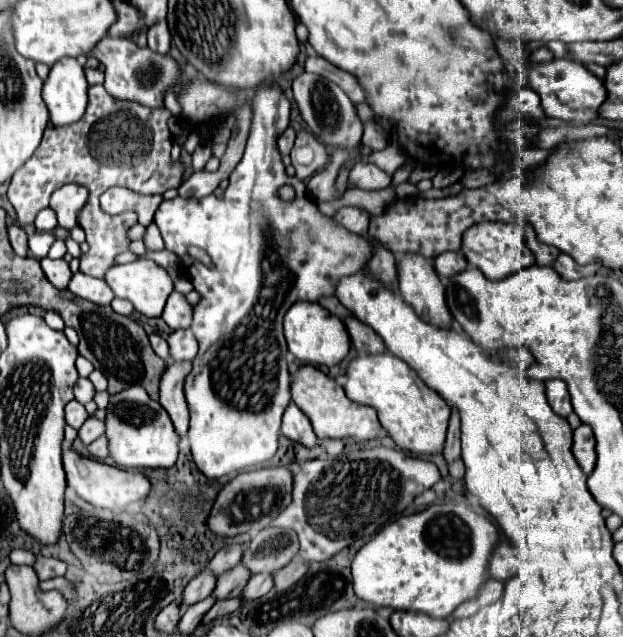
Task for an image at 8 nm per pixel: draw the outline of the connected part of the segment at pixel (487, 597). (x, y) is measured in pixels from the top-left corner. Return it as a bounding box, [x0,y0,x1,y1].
[478,579,504,603]

